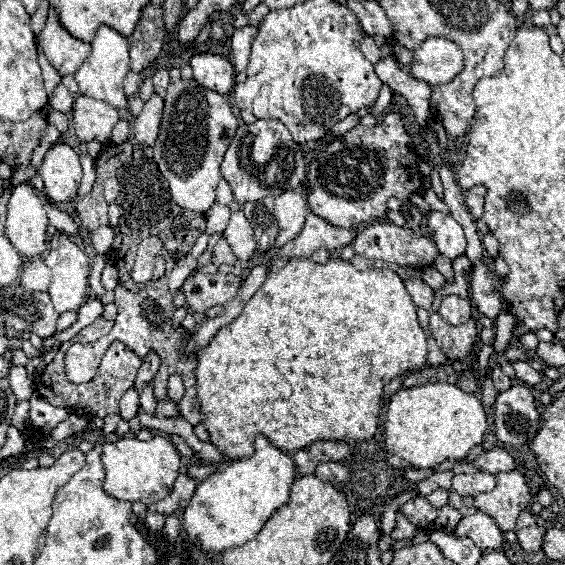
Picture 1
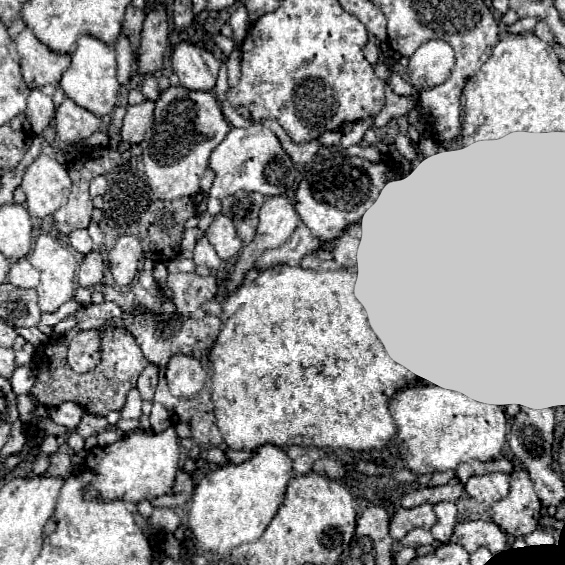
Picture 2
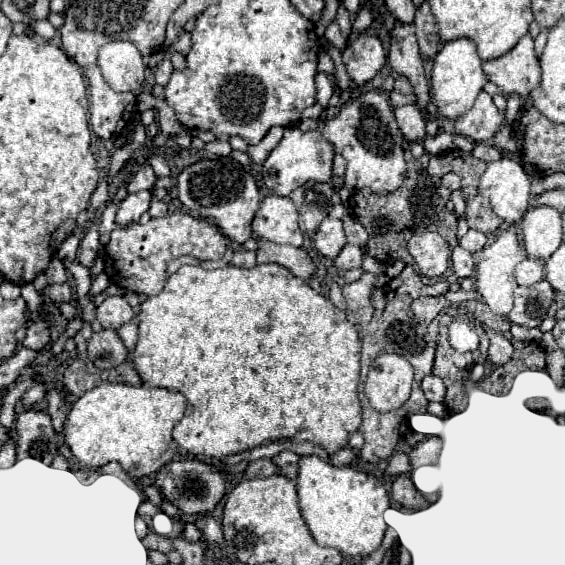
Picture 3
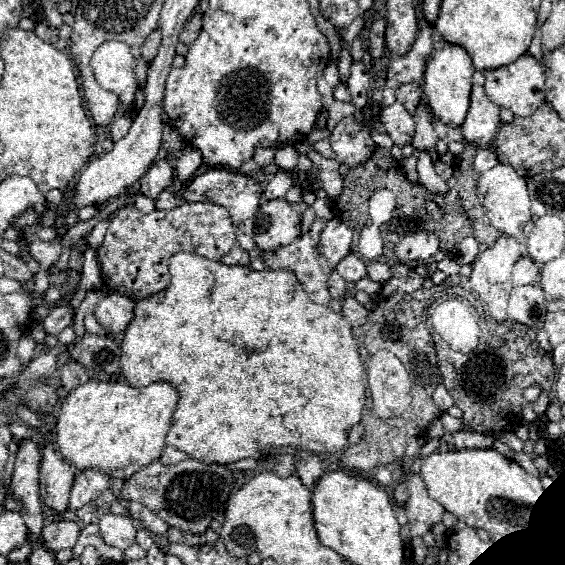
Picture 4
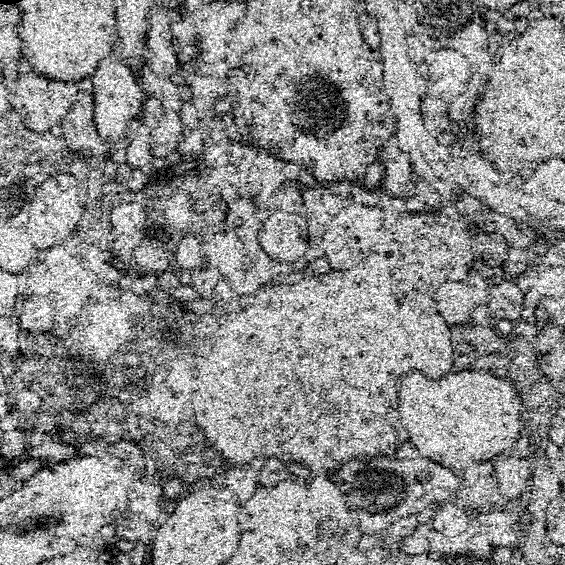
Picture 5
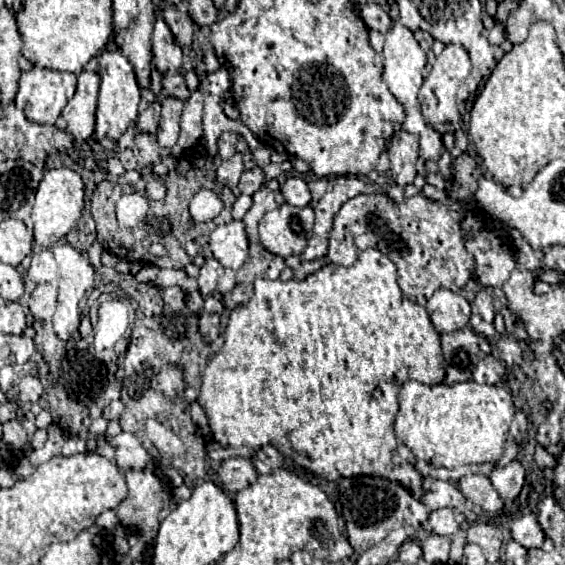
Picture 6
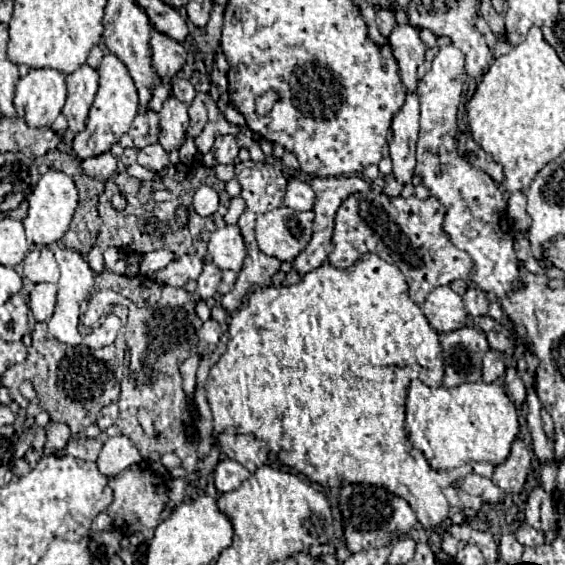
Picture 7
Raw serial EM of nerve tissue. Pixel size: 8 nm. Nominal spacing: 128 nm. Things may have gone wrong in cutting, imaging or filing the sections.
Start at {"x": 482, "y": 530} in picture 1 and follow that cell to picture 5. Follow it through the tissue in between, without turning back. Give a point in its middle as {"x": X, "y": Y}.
{"x": 450, "y": 522}

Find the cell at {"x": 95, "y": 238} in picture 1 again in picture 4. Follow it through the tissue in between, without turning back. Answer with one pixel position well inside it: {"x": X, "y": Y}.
{"x": 468, "y": 249}

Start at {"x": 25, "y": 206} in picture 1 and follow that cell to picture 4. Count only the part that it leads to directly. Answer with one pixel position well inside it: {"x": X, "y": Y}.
{"x": 546, "y": 241}

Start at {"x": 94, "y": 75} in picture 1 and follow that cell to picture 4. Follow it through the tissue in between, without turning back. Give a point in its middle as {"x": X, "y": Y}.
{"x": 446, "y": 76}

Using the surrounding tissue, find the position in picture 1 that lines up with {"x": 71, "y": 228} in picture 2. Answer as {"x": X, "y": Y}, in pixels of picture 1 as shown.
{"x": 87, "y": 226}

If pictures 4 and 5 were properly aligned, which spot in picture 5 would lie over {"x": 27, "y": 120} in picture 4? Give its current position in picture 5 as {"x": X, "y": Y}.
{"x": 541, "y": 111}

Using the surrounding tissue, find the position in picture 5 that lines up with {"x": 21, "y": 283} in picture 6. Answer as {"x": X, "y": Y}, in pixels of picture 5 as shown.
{"x": 17, "y": 292}

